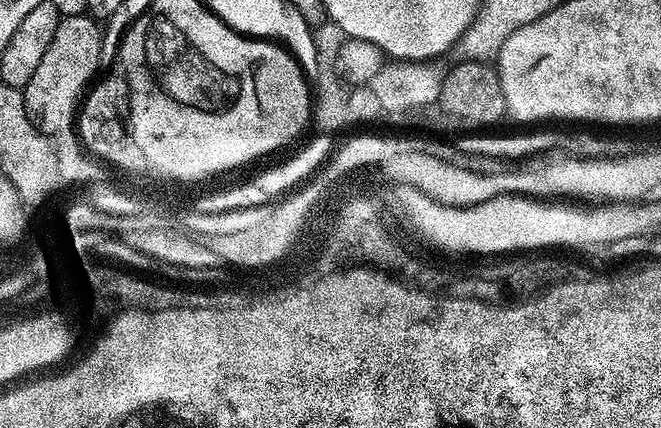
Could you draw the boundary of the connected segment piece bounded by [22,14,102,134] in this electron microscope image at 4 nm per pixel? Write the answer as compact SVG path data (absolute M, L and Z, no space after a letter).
M87 14L61 19L58 31L54 33L54 42L50 42L50 50L46 50L38 70L34 70L34 78L30 78L22 90L25 110L41 134L64 132L68 127L73 127L72 109L81 103L86 92L83 82L92 72L93 66L100 68L102 64L100 28L101 25Z

